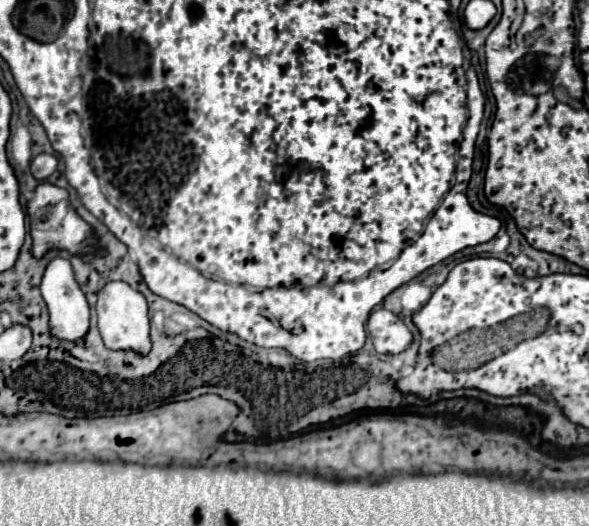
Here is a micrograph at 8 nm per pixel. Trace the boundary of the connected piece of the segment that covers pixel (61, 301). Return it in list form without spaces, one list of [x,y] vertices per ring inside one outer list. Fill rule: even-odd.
[[[56,257],[50,261],[50,265],[46,267],[46,273],[44,273],[40,291],[42,291],[42,297],[50,311],[50,335],[58,341],[70,341],[70,343],[84,339],[90,329],[90,309],[88,309],[88,301],[86,301],[84,293],[80,291],[78,283],[74,279],[72,267],[66,259]]]

